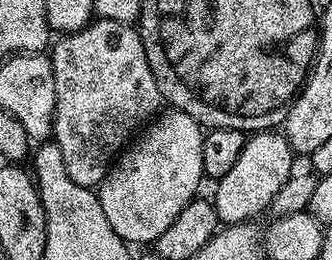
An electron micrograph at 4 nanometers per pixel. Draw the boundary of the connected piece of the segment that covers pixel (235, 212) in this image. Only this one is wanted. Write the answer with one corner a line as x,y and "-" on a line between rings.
275,129
254,132
248,138
245,149
241,149
241,157
237,157
233,169
229,169
229,173
225,173
225,177
214,184
213,202
220,224
246,223
254,220
254,215
261,214
263,210
266,212
273,197
281,193
281,185
285,185
285,181
293,174
291,158
293,152
286,134

